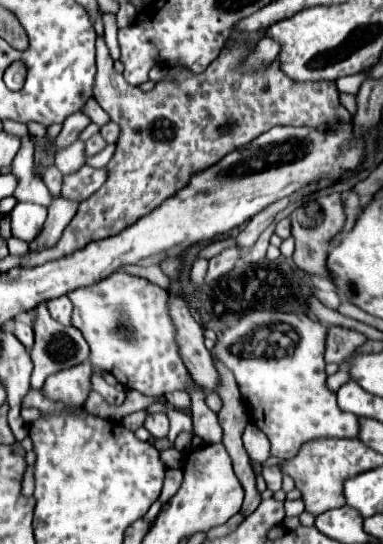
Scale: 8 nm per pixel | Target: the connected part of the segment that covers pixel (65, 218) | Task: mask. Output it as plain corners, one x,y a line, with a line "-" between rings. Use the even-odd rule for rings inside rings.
53,196
53,202
49,204
47,222
45,222
43,230
39,232
39,236
29,244
29,248
31,250
51,248
59,240
59,236
63,234
63,230
71,222
71,218
75,216
77,206
79,206
79,202
75,202
75,200
67,200
63,196

